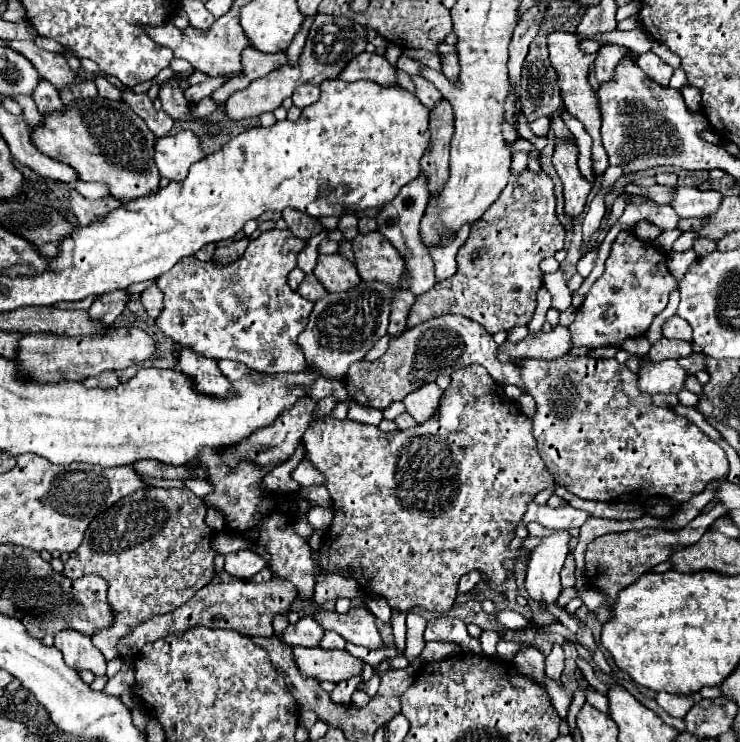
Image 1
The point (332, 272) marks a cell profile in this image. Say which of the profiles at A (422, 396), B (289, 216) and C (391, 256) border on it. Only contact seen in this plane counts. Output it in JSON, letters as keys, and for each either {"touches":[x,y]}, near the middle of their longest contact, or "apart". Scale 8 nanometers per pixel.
{"A":"apart","B":"apart","C":{"touches":[356,269]}}

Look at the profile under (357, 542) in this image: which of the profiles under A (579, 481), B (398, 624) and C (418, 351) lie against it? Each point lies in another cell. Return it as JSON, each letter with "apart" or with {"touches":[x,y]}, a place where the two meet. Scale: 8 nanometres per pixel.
{"A":{"touches":[539,453]},"B":{"touches":[400,612]},"C":{"touches":[485,368]}}

